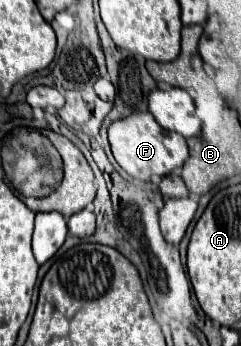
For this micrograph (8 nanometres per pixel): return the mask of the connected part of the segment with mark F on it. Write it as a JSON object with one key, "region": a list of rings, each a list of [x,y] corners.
{"region":[[[143,112],[143,114],[131,114],[127,118],[115,120],[109,126],[109,142],[111,142],[111,152],[117,160],[117,164],[133,178],[149,182],[155,176],[167,176],[173,168],[181,166],[189,152],[187,152],[187,142],[181,134],[169,132],[161,128],[153,114]]]}

